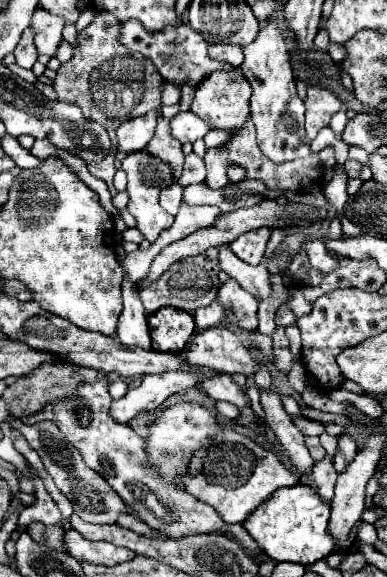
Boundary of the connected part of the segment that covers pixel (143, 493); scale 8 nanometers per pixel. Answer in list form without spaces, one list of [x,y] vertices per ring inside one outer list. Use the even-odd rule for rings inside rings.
[[[85,383],[81,385],[77,397],[71,397],[69,401],[57,401],[53,405],[47,405],[37,417],[27,417],[25,423],[39,423],[45,419],[53,419],[61,433],[67,435],[67,439],[79,449],[81,457],[85,463],[99,473],[111,489],[123,499],[123,503],[133,509],[145,523],[153,529],[161,529],[163,533],[169,533],[169,537],[181,539],[197,533],[223,533],[223,535],[233,535],[245,549],[253,553],[261,561],[263,551],[259,545],[253,541],[253,537],[245,531],[243,525],[229,525],[221,519],[221,515],[209,507],[207,503],[195,499],[189,495],[185,489],[173,489],[173,485],[165,485],[157,471],[149,467],[145,461],[145,443],[141,437],[129,427],[129,425],[119,425],[115,423],[109,415],[107,409],[111,405],[111,395],[107,391],[107,383]],[[87,411],[91,411],[91,421],[83,421],[87,417]]]

